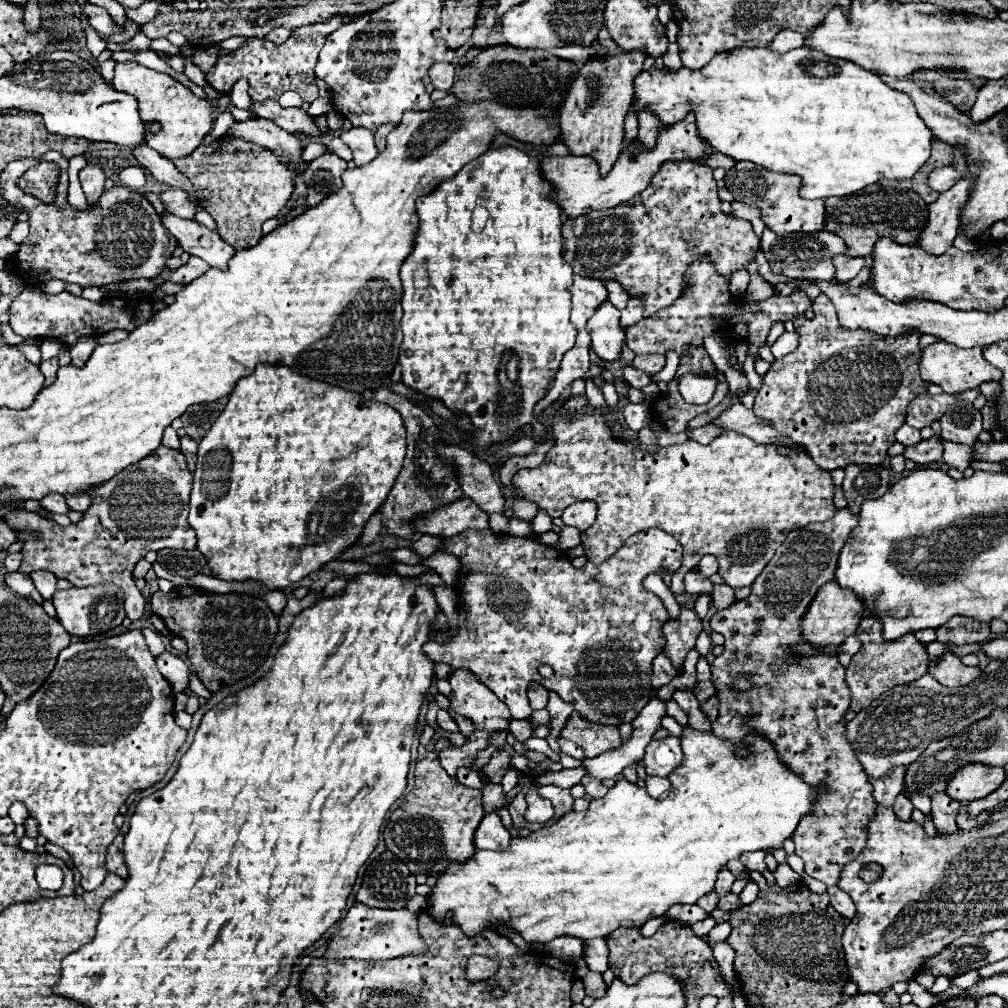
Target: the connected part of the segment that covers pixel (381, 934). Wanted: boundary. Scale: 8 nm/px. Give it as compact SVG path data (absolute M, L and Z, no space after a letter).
M356 902L346 918L340 922L338 936L332 936L326 958L364 958L364 960L388 960L406 954L424 952L424 942L416 928L416 914L410 910L380 910L368 908L366 904Z

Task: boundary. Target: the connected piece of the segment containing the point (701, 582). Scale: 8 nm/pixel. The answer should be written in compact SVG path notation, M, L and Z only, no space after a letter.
M688 572L684 576L684 588L688 594L702 594L702 592L712 590L712 582L706 576L702 576L700 572Z

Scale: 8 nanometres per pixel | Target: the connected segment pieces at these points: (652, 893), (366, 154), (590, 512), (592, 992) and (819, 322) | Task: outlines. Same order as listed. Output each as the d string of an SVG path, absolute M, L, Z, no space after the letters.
M684 728L684 734L680 736L680 740L682 740L682 748L684 748L684 760L668 776L670 782L672 782L672 792L664 800L656 800L656 798L648 796L648 792L644 788L640 788L638 784L632 784L626 778L622 778L608 790L608 794L604 798L592 800L588 810L584 810L584 812L568 812L558 822L554 822L552 826L540 828L538 832L530 832L528 836L512 838L510 848L504 850L504 852L476 850L476 854L466 864L452 864L438 878L438 884L432 888L432 894L430 894L430 900L428 900L428 912L436 920L442 922L444 914L450 910L454 914L452 920L458 926L462 926L462 930L468 936L474 936L474 934L482 932L488 926L494 928L496 924L506 922L508 926L518 930L518 934L526 942L532 942L532 940L550 942L552 938L562 936L562 934L576 936L576 938L582 938L582 940L590 940L590 938L598 938L598 936L606 938L612 930L616 930L620 926L642 926L648 918L662 916L676 902L680 902L680 904L696 904L696 900L700 896L712 892L712 888L716 884L716 876L728 864L728 860L738 860L746 850L750 852L750 850L782 848L784 840L792 838L792 832L796 830L800 818L804 818L806 814L812 812L816 796L820 796L820 792L822 792L822 788L814 788L814 786L806 784L786 764L782 764L780 758L776 756L776 748L772 748L772 742L766 736L760 736L760 732L748 732L744 736L744 746L748 746L746 756L736 756L736 748L732 746L732 742L716 736L714 732L698 732L694 728Z
M350 128L348 132L342 132L340 138L352 150L356 166L368 164L378 154L378 150L374 146L374 134L368 132L366 128Z
M580 500L576 504L570 504L562 514L562 522L568 526L576 526L580 532L590 528L594 520L596 520L596 504L590 500Z
M588 972L584 978L582 978L584 986L586 986L586 994L592 996L592 998L602 998L606 994L606 982L602 978L600 972Z
M820 294L820 296L814 300L812 310L814 310L814 318L812 318L812 320L806 320L804 316L798 316L798 318L794 320L794 328L796 328L796 332L800 334L800 344L798 344L798 348L796 348L792 354L788 354L788 356L776 360L776 362L772 364L772 368L770 368L768 374L764 376L762 388L760 388L760 392L758 392L756 400L754 400L754 408L752 408L752 410L754 410L754 414L756 414L760 420L772 424L772 428L776 428L776 432L780 432L782 436L788 436L788 438L794 440L796 444L802 444L802 446L806 448L806 452L810 454L810 458L812 458L820 468L824 468L824 470L844 468L846 464L852 464L852 462L856 462L856 464L882 464L882 462L886 460L888 448L896 442L894 432L906 422L906 406L908 406L918 394L924 394L926 388L928 388L928 382L920 380L920 372L918 372L920 354L922 354L918 342L920 342L920 336L922 336L922 334L920 334L920 332L908 332L908 334L896 336L900 342L888 342L886 336L876 336L876 332L864 332L864 330L848 332L848 328L840 328L840 322L838 322L838 316L836 316L836 308L834 308L834 304L828 300L828 296L824 296L824 294Z

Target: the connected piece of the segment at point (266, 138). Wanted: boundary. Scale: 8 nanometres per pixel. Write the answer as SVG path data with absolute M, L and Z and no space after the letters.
M256 118L256 120L248 120L248 122L236 122L228 130L228 136L244 138L244 140L256 142L264 148L270 148L272 152L276 152L276 156L288 158L294 172L304 172L304 168L308 166L308 162L302 160L304 146L302 146L300 136L296 136L292 132L284 132L272 120Z

